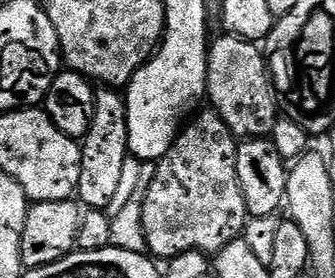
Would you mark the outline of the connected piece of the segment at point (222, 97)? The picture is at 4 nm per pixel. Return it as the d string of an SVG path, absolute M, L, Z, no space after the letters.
M223 33L221 37L209 43L206 56L206 98L209 105L239 140L273 135L274 125L280 117L280 107L272 85L267 55L263 51L261 54L255 43L246 42L234 34Z

